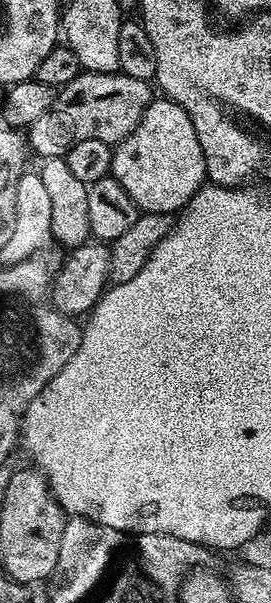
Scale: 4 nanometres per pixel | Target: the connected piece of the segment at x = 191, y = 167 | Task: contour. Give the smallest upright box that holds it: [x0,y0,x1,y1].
[110,98,208,214]

